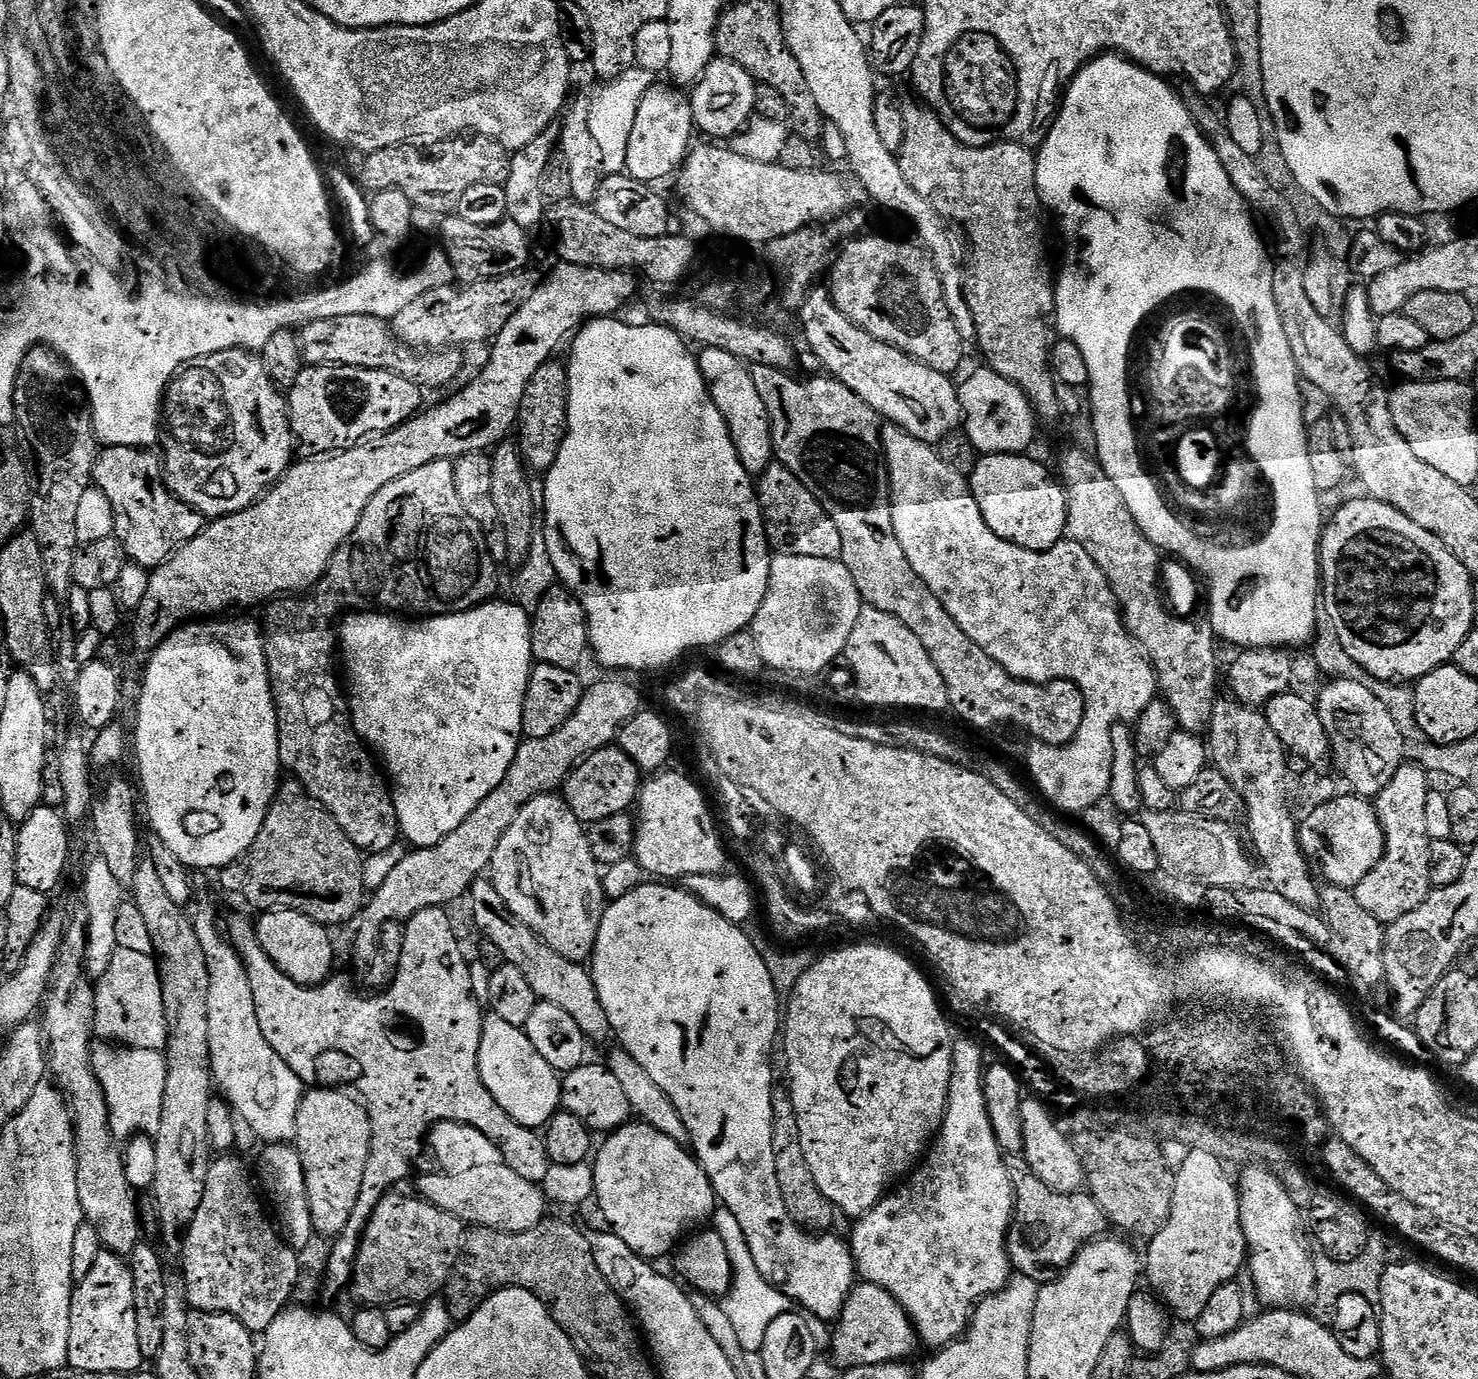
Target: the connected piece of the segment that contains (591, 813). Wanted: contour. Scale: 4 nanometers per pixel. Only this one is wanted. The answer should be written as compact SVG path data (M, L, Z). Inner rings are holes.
M609 746L590 754L572 769L562 785L562 798L570 806L574 818L587 826L610 814L622 814L637 803L642 787L640 767L619 746Z

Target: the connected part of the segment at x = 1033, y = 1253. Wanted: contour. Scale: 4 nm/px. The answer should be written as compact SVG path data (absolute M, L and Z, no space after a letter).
M1023 1154L1018 1156L1005 1155L1004 1165L1010 1174L1012 1189L1016 1195L1016 1208L1012 1212L1012 1225L1008 1228L1008 1257L1013 1269L1026 1278L1034 1278L1038 1282L1047 1282L1057 1274L1065 1271L1072 1264L1073 1258L1092 1243L1093 1240L1103 1237L1107 1228L1110 1228L1108 1216L1098 1206L1098 1202L1087 1191L1059 1192L1050 1190L1042 1178L1038 1178L1030 1170L1030 1162L1026 1162Z

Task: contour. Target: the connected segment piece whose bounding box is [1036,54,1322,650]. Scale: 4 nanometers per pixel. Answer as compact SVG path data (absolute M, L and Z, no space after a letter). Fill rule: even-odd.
M1101 54L1096 59L1085 64L1077 72L1072 83L1068 85L1062 96L1062 103L1059 105L1056 118L1052 122L1052 129L1043 144L1039 145L1036 158L1036 190L1040 194L1041 205L1048 208L1056 215L1056 220L1060 223L1060 228L1064 231L1064 236L1068 239L1068 257L1064 260L1064 269L1059 269L1058 279L1056 280L1057 297L1062 298L1062 302L1057 303L1054 313L1054 324L1057 329L1064 328L1063 335L1071 338L1082 350L1086 358L1086 366L1090 370L1088 379L1090 391L1092 393L1092 419L1090 427L1096 431L1095 455L1098 457L1101 466L1106 470L1110 482L1122 490L1124 486L1138 486L1138 484L1148 484L1148 476L1140 472L1140 464L1136 464L1136 452L1132 452L1132 428L1128 428L1128 400L1124 400L1124 352L1132 346L1130 333L1136 328L1140 317L1149 313L1157 301L1165 300L1170 292L1175 292L1185 286L1192 285L1196 288L1212 288L1218 291L1220 297L1228 300L1236 311L1240 311L1248 323L1248 329L1252 332L1252 344L1256 344L1256 372L1260 372L1260 412L1256 412L1256 420L1252 427L1252 452L1256 452L1256 460L1264 464L1260 471L1261 476L1270 478L1272 484L1276 484L1276 528L1266 528L1268 531L1268 540L1247 544L1240 552L1224 552L1217 550L1214 554L1214 590L1210 593L1212 600L1212 612L1210 619L1212 628L1216 631L1217 637L1228 644L1237 644L1235 647L1240 650L1250 648L1270 648L1273 650L1292 650L1295 644L1307 645L1311 641L1316 631L1316 618L1318 615L1318 593L1320 586L1320 533L1322 531L1322 496L1316 491L1314 486L1314 477L1310 474L1310 454L1308 453L1308 429L1304 422L1302 414L1302 398L1300 397L1300 381L1302 379L1296 370L1294 354L1290 354L1290 342L1286 342L1286 330L1282 330L1282 318L1278 318L1278 302L1274 302L1274 274L1272 266L1273 257L1270 255L1270 248L1260 241L1260 236L1256 233L1257 221L1247 204L1244 203L1242 194L1234 190L1230 182L1230 176L1218 162L1218 154L1212 149L1212 143L1207 136L1200 131L1196 124L1196 117L1191 107L1184 105L1184 100L1167 84L1163 75L1155 72L1149 72L1146 68L1141 68L1138 64L1133 64L1131 60L1119 54Z

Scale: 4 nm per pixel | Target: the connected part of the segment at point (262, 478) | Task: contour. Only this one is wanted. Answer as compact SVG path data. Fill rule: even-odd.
M239 348L192 360L172 377L162 401L163 444L166 486L205 518L246 510L294 463L285 393L257 353Z

